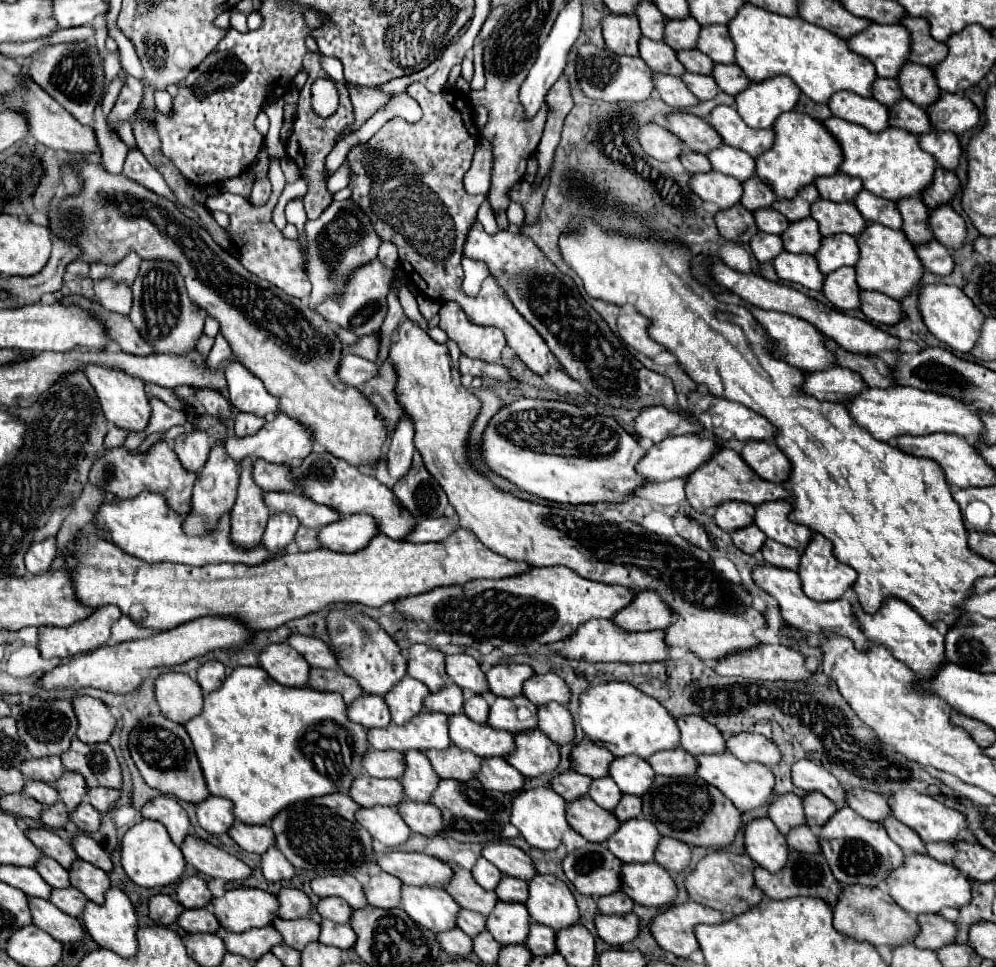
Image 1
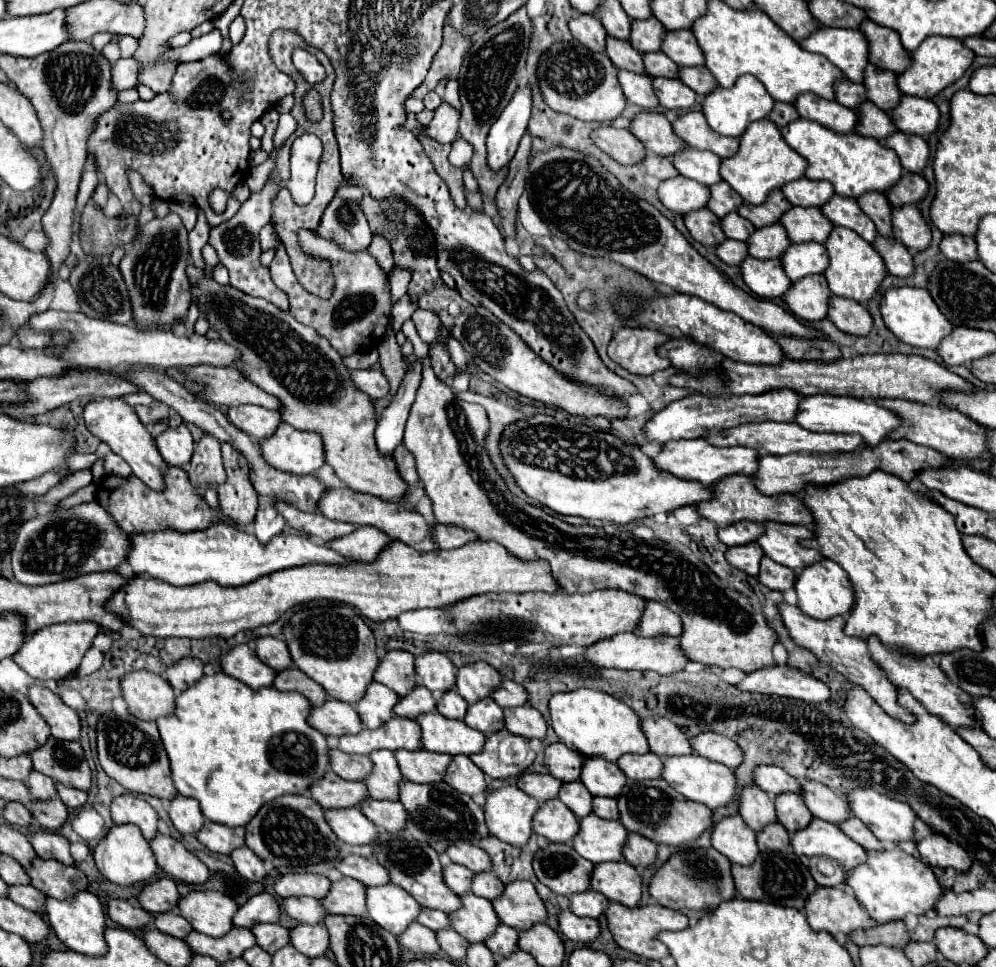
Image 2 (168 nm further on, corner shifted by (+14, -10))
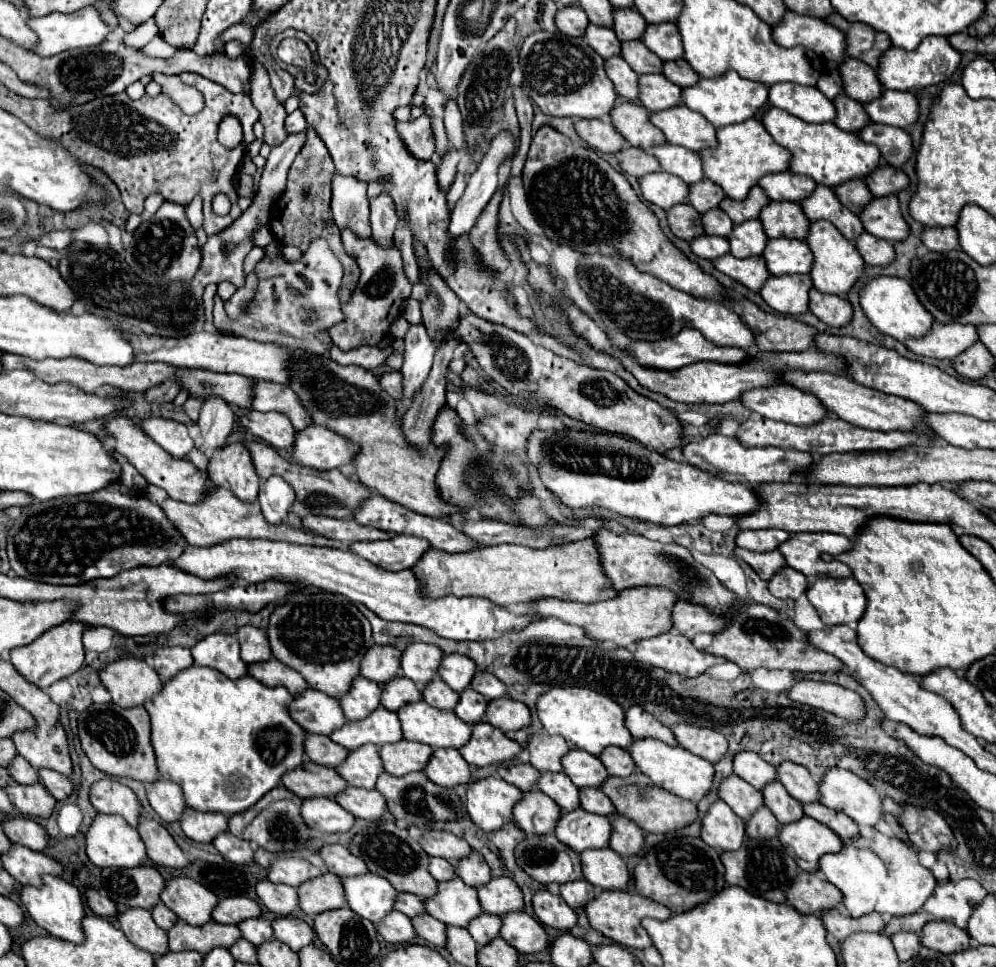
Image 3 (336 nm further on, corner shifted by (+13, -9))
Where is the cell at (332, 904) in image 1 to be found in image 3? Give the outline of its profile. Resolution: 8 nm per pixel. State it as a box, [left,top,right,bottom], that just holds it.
[255,879,297,915]

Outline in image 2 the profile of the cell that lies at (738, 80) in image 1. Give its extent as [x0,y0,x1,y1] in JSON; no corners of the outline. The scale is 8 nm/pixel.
[680,66,718,96]

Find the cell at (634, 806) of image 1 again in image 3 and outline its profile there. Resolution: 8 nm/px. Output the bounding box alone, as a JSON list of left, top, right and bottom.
[579,787,613,815]

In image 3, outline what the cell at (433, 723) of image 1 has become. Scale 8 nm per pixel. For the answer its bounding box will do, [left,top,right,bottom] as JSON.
[329,707,403,751]

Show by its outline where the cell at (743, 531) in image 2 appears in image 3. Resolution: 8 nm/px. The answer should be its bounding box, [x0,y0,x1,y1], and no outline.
[737,529,791,551]

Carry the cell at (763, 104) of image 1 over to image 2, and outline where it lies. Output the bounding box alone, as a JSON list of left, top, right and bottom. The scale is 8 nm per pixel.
[702,76,774,136]

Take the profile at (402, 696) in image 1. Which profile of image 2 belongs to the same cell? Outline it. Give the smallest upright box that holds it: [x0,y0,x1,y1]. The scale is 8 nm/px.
[358,682,398,728]

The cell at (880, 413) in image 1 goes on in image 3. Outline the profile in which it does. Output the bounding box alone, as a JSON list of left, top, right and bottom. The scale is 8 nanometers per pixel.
[741,383,829,425]

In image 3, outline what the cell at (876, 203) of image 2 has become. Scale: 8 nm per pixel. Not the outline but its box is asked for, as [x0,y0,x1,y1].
[833,179,873,213]

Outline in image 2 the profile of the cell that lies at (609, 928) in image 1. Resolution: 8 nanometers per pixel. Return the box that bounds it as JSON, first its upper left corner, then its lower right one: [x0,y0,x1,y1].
[558,910,600,944]

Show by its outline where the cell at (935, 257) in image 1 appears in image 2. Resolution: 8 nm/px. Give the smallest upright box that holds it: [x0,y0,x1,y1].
[872,238,916,278]

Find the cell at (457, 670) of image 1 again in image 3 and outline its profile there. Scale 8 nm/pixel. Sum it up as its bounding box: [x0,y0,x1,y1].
[401,643,443,687]

